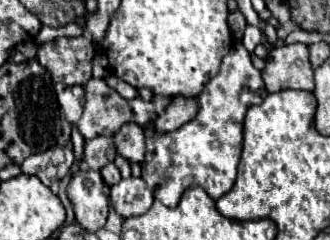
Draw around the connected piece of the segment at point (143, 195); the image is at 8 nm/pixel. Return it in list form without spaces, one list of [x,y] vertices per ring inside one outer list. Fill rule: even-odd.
[[[128,177],[110,187],[110,203],[118,215],[134,217],[150,209],[154,197],[142,177]]]

